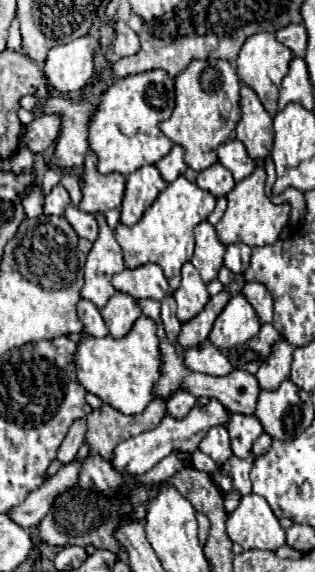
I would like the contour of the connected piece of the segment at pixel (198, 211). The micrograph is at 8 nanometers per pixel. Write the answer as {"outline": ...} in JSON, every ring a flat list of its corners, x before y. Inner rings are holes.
{"outline":[[180,175,176,181,168,183,168,187,156,197,156,201,146,209,142,219,132,225,118,225,116,241,122,247,126,267,144,265,144,263,158,263,164,269,164,275,172,287,172,291,180,285,180,269,186,261,192,259,194,253,194,227,212,213,216,205,216,197,210,191,196,187,194,181,188,181]]}

